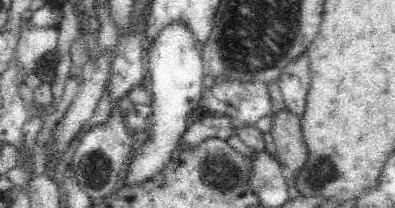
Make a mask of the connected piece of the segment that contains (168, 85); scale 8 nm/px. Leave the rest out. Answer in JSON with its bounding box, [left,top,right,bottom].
[128,21,202,186]

